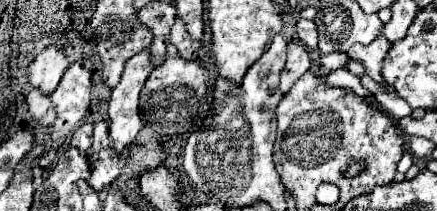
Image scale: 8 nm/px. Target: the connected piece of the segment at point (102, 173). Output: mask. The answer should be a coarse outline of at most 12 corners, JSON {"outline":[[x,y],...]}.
{"outline":[[103,149],[91,165],[91,187],[103,191],[125,165],[125,155]]}

